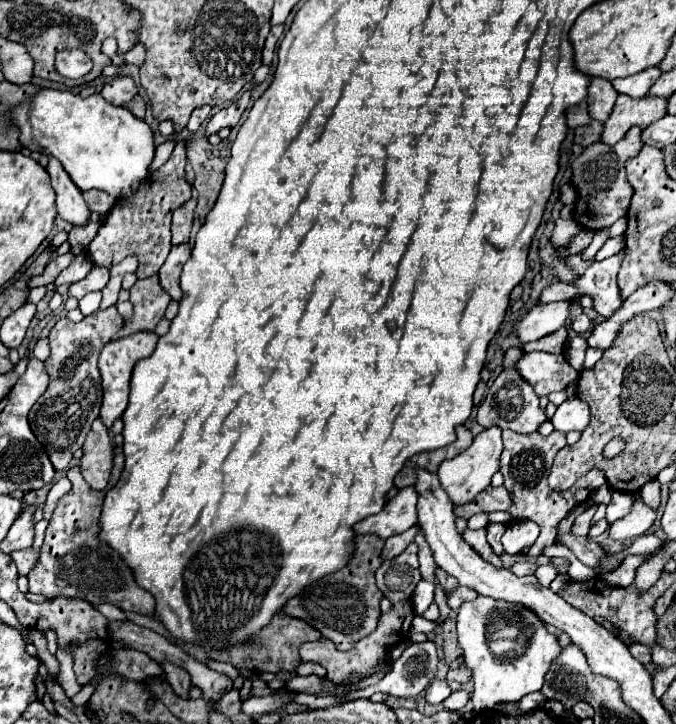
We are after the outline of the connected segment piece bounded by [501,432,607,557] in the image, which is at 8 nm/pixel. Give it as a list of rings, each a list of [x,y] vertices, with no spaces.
[[[503,432],[503,454],[501,454],[501,474],[505,478],[505,488],[507,492],[513,496],[513,504],[507,510],[507,514],[511,514],[511,518],[527,518],[533,520],[539,528],[539,540],[536,540],[535,546],[529,550],[528,556],[541,556],[541,550],[545,546],[555,544],[555,534],[557,534],[557,524],[573,510],[577,508],[581,502],[585,502],[593,490],[597,490],[599,486],[603,486],[605,474],[596,468],[579,478],[575,482],[573,488],[569,488],[567,492],[553,492],[547,484],[547,476],[549,476],[549,468],[553,466],[553,458],[555,454],[561,450],[561,432],[553,432],[549,436],[541,436],[539,432],[529,434],[529,436],[521,436],[515,432]]]

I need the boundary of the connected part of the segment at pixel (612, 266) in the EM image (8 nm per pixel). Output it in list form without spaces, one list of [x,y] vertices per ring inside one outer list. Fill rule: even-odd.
[[[621,252],[603,260],[593,262],[583,276],[575,278],[569,284],[555,282],[547,286],[539,298],[541,304],[555,300],[573,300],[577,296],[589,296],[593,300],[593,308],[603,318],[611,318],[623,304],[623,296],[617,286],[617,270],[621,266]]]

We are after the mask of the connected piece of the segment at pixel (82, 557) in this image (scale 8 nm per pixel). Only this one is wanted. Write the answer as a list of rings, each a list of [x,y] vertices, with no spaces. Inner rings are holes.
[[[79,466],[67,470],[67,478],[73,488],[59,498],[57,508],[45,530],[45,542],[37,566],[29,572],[31,594],[43,594],[47,598],[81,598],[91,604],[113,604],[123,612],[137,612],[145,616],[155,614],[155,600],[149,592],[137,586],[131,568],[121,560],[113,548],[99,540],[99,516],[105,500],[105,490],[93,490],[81,476]]]

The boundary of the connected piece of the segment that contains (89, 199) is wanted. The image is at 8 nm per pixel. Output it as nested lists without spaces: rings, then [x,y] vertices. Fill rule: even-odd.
[[[87,190],[87,192],[83,192],[83,198],[85,198],[89,210],[97,212],[101,216],[105,216],[111,210],[111,206],[115,204],[115,198],[101,190]]]

